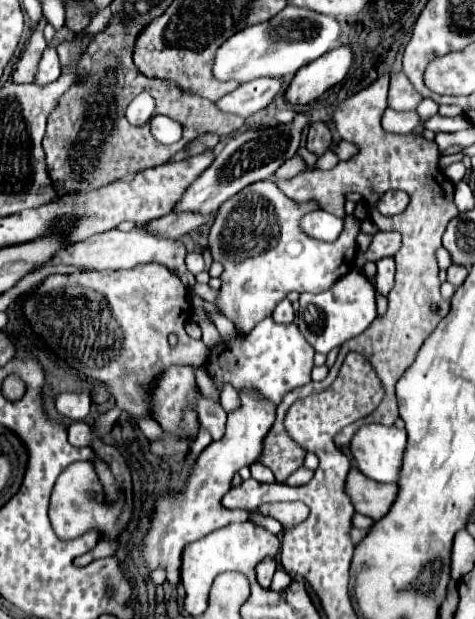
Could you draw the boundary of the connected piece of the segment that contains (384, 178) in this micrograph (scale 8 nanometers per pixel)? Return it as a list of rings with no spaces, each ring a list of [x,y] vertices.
[[[380,75],[372,85],[366,89],[350,95],[342,103],[334,107],[332,121],[336,125],[338,135],[344,141],[356,143],[358,153],[356,157],[348,161],[340,161],[334,169],[330,171],[304,171],[288,181],[278,181],[278,187],[286,193],[296,203],[306,203],[306,201],[316,201],[322,211],[328,211],[338,217],[341,216],[341,205],[346,201],[344,195],[352,192],[362,193],[364,201],[372,207],[376,198],[380,198],[388,190],[402,190],[410,195],[410,205],[406,207],[404,213],[394,215],[394,217],[384,217],[376,213],[374,209],[370,211],[370,219],[378,225],[380,231],[400,231],[402,233],[402,247],[394,255],[396,259],[396,285],[388,293],[388,311],[378,317],[370,329],[366,329],[360,337],[354,337],[352,341],[346,341],[338,352],[338,359],[334,367],[330,369],[328,377],[320,383],[310,381],[308,385],[296,387],[290,393],[284,395],[282,403],[278,405],[276,411],[276,421],[266,437],[264,443],[264,453],[262,461],[266,467],[272,469],[276,475],[276,481],[284,481],[290,473],[302,467],[304,463],[304,449],[300,449],[284,431],[282,419],[288,411],[288,407],[302,397],[312,395],[313,390],[323,391],[330,386],[336,379],[339,369],[348,352],[356,351],[368,357],[372,367],[376,369],[376,375],[380,377],[384,385],[384,401],[378,405],[378,409],[364,417],[362,423],[352,423],[344,427],[340,433],[336,433],[334,443],[338,447],[348,445],[356,431],[366,425],[366,423],[380,423],[380,425],[394,425],[400,415],[398,415],[398,405],[396,405],[396,395],[394,395],[394,385],[402,377],[402,373],[412,365],[418,349],[422,343],[430,337],[430,333],[436,329],[436,325],[442,321],[442,317],[448,315],[450,303],[440,295],[440,279],[438,279],[438,263],[436,263],[436,249],[442,247],[442,233],[452,217],[458,215],[458,209],[452,201],[454,197],[454,185],[452,181],[442,173],[438,167],[438,145],[434,141],[426,141],[422,135],[392,135],[386,133],[380,125],[382,115],[384,115],[384,101],[388,95],[388,75]]]

